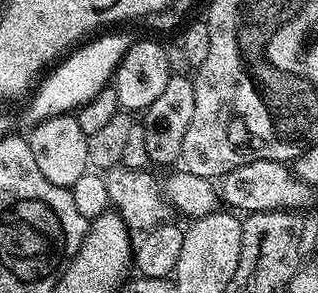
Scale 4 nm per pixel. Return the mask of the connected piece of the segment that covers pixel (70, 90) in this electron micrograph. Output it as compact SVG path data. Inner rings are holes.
M106 34L98 37L93 37L73 49L41 79L43 82L38 92L28 106L21 109L20 118L23 123L30 122L29 125L35 126L46 119L73 113L111 83L124 52L134 40L131 35L126 34Z

